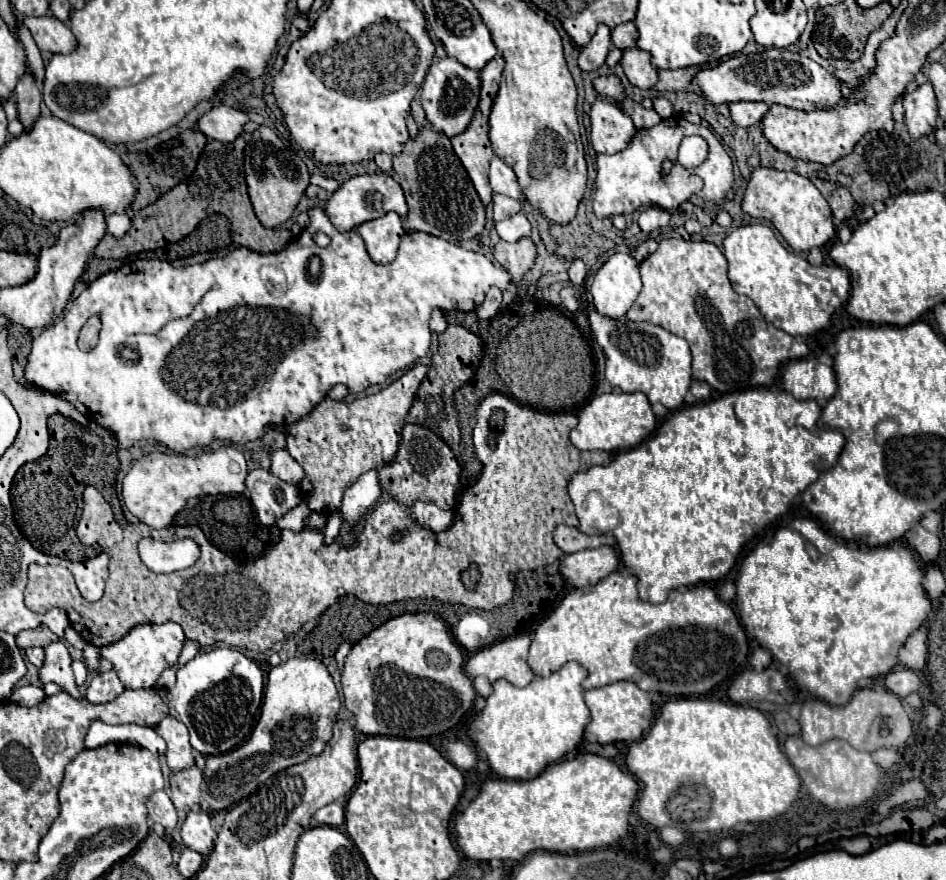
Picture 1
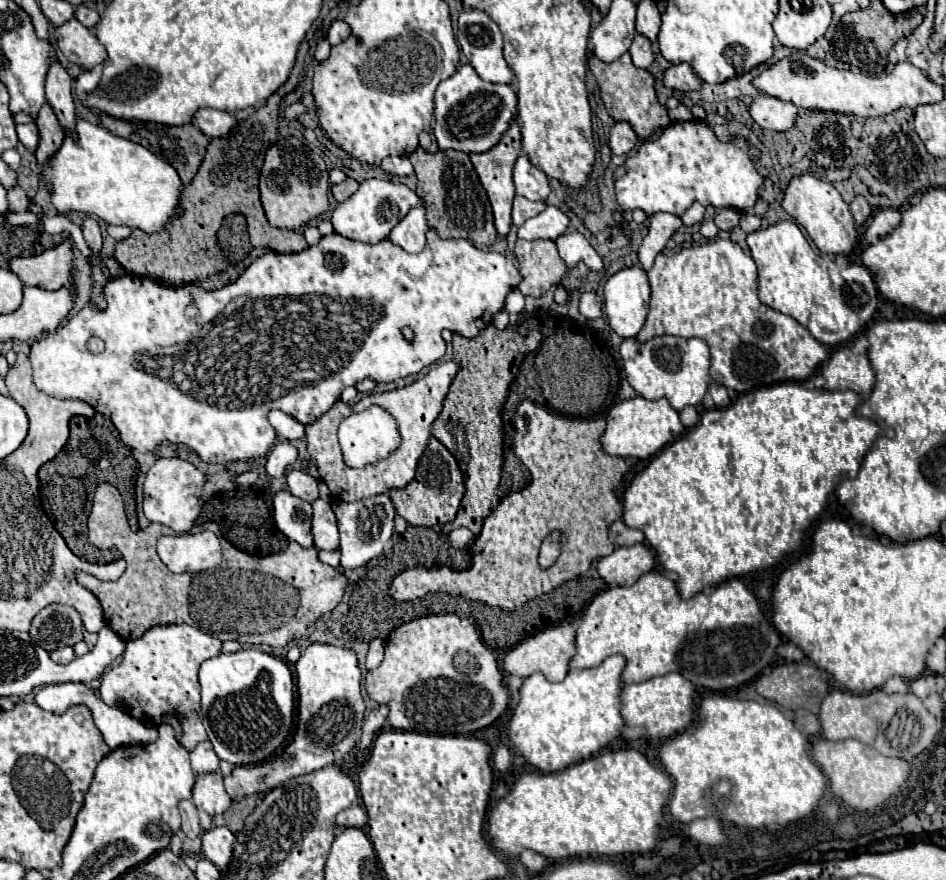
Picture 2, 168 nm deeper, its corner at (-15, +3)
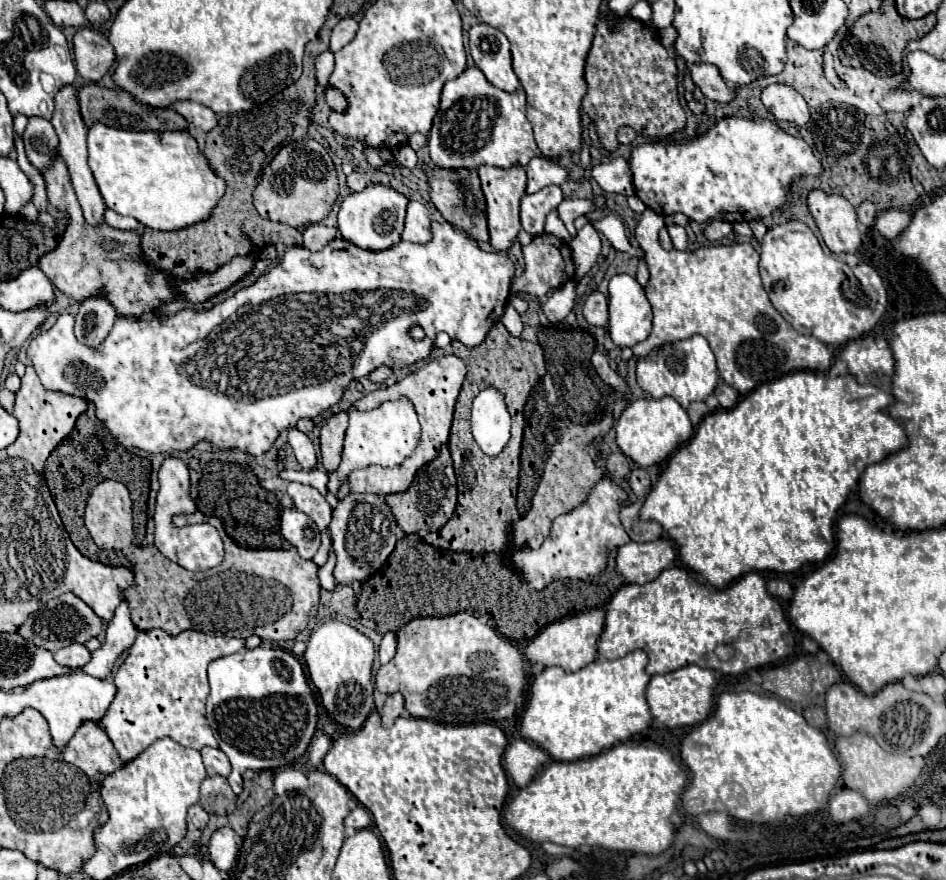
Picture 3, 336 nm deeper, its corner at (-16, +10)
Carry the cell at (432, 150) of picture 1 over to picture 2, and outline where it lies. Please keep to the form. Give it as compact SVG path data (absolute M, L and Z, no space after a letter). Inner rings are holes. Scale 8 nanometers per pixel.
M417 148L409 154L409 160L417 174L417 192L425 200L429 226L435 228L441 238L465 238L483 246L491 246L497 240L489 198L467 154L455 150L429 154Z

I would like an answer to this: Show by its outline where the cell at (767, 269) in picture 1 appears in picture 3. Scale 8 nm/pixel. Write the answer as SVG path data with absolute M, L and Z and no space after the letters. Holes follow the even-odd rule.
M786 221L766 231L760 243L762 285L776 311L800 333L814 335L826 345L846 345L868 333L886 311L886 287L874 267L858 263L854 269L826 253L810 227Z

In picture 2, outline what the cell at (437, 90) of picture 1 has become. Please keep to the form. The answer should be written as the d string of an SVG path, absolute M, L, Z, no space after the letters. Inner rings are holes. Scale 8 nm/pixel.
M471 64L459 66L457 72L443 80L435 90L435 126L433 136L437 140L439 150L459 150L465 154L483 154L483 150L491 150L495 142L503 136L503 130L511 126L513 118L517 116L517 92L507 84L489 84L479 78Z

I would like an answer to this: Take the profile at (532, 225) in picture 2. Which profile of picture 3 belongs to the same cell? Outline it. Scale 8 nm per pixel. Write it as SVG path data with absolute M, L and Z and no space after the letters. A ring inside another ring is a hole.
M594 195L594 197L588 197L588 199L564 199L556 211L560 215L560 219L564 221L566 229L572 233L576 233L576 227L574 227L574 219L580 217L580 215L588 215L590 211L596 211L596 209L602 209L606 205L606 199L602 195Z

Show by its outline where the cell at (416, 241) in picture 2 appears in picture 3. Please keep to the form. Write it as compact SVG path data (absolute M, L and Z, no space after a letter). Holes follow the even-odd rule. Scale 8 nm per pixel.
M410 201L406 213L406 225L402 231L402 241L410 243L428 243L432 239L430 231L430 213L424 203Z

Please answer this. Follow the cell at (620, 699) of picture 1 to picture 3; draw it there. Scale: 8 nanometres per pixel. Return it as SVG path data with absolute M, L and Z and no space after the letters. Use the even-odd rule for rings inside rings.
M686 665L664 675L652 675L646 687L646 701L652 711L652 717L660 721L664 727L668 729L688 727L704 721L710 715L714 685L716 685L714 671L702 669L698 665Z

